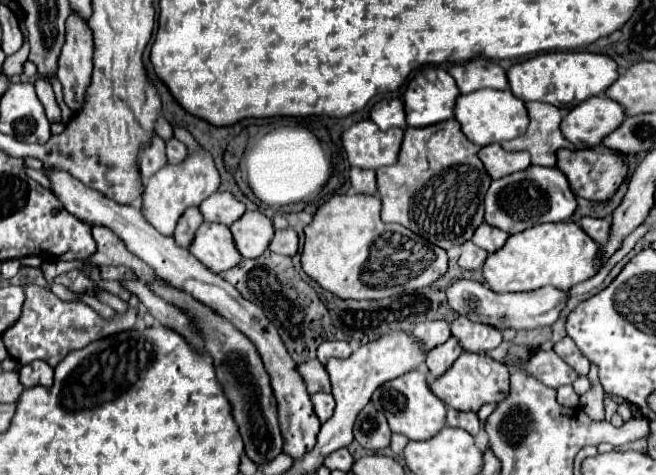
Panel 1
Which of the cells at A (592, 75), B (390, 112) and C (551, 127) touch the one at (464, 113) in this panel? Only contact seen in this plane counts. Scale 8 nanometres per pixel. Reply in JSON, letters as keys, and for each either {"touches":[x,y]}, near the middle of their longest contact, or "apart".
{"A":{"touches":[515,96]},"B":"apart","C":{"touches":[525,128]}}

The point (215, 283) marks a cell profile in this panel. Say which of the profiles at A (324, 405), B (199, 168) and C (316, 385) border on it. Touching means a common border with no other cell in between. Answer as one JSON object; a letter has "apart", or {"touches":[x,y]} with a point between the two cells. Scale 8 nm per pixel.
{"A":{"touches":[313,409]},"B":{"touches":[151,223]},"C":{"touches":[303,379]}}

